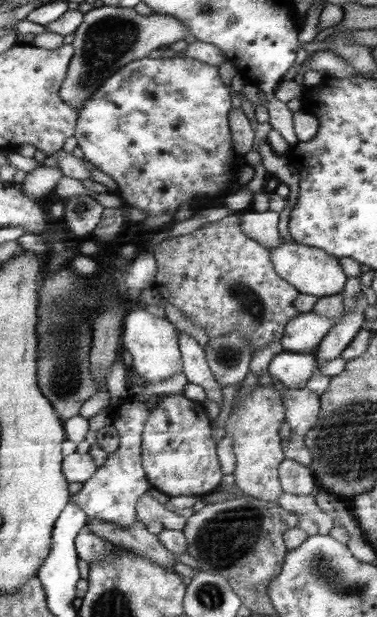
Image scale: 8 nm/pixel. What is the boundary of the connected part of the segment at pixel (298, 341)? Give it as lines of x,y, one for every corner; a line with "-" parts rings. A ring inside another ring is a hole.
313,311
301,312
285,325
284,336
279,341
284,352
312,353
339,321
318,315

